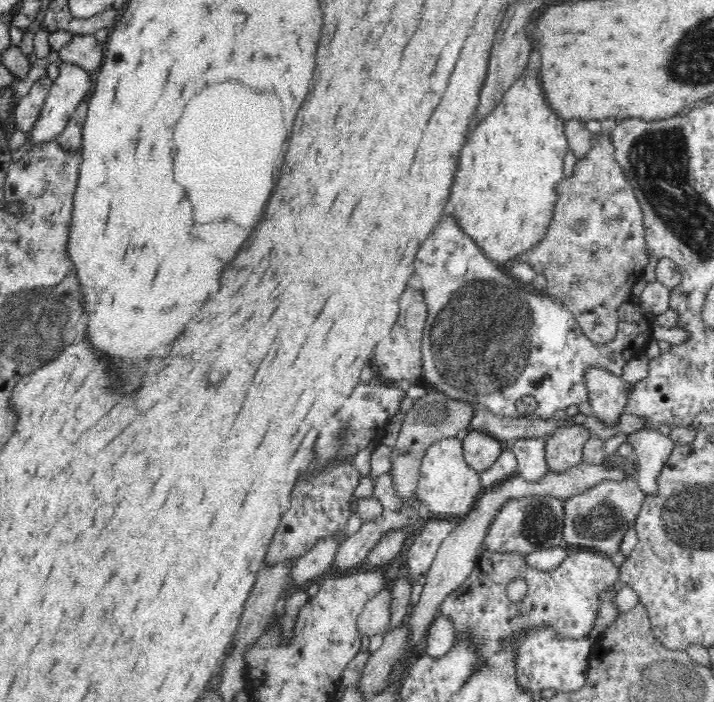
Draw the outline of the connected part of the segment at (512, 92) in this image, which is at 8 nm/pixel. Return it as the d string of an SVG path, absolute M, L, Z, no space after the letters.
M530 74L530 76L515 82L512 88L503 94L501 103L494 108L494 112L491 112L484 122L480 122L480 126L476 126L476 130L472 132L472 138L466 142L466 146L462 146L462 150L459 152L447 201L450 213L455 219L456 224L462 229L462 232L468 235L476 244L478 250L484 253L488 260L496 263L496 266L498 264L506 264L510 260L518 260L524 253L534 249L543 238L546 238L549 226L555 217L557 202L559 201L557 186L560 181L565 181L563 177L564 156L568 154L568 143L564 135L564 125L565 123L552 114L552 110L548 109L548 105L544 102L544 97L541 96L540 85L536 86L536 76Z

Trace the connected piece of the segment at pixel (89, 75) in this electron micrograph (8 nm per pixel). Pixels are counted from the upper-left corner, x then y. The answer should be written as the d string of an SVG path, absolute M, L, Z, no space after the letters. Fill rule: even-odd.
M61 58L57 62L58 76L50 86L43 109L33 128L33 135L30 135L33 142L52 141L52 135L56 136L63 130L70 114L93 90L94 72Z

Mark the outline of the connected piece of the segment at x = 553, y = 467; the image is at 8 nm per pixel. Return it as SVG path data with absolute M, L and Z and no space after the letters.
M578 426L557 430L544 439L544 458L549 473L568 474L583 462L582 448L590 438L588 431Z

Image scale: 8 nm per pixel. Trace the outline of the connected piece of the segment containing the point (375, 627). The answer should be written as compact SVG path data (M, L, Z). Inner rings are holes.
M384 588L378 596L371 598L358 616L356 621L356 631L360 638L363 636L374 636L374 634L382 633L386 626L386 622L390 619L390 610L388 609L390 602L390 592Z

